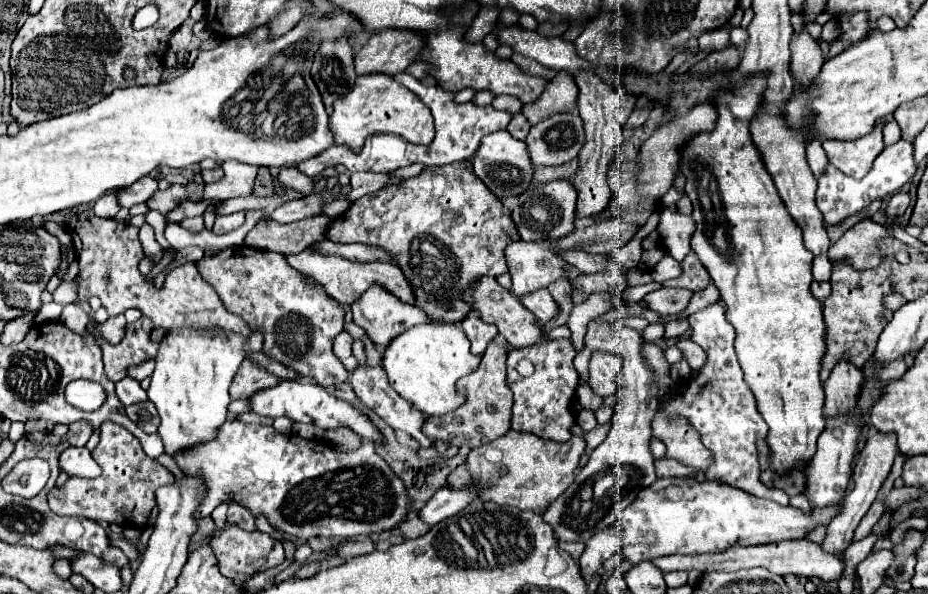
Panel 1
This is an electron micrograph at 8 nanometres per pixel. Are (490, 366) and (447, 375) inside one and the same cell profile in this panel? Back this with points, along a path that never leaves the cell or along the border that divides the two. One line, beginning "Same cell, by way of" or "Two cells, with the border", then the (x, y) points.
Two cells, with the border (426, 417), (446, 415), (449, 411), (454, 411), (463, 404), (464, 397), (458, 392), (456, 384), (460, 378), (470, 375), (479, 368), (481, 358)

